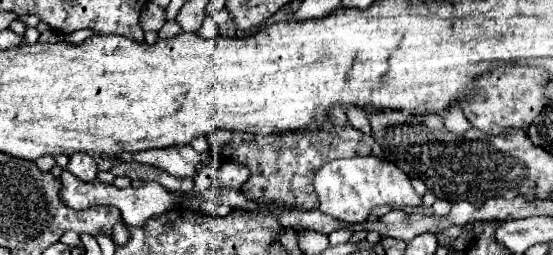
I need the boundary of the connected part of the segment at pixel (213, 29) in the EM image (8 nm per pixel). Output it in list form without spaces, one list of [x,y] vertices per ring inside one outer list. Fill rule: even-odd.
[[[210,16],[204,18],[204,24],[202,24],[202,28],[200,28],[198,34],[200,34],[202,38],[216,38],[216,36],[218,36],[218,26],[214,24],[214,20],[212,20]]]

